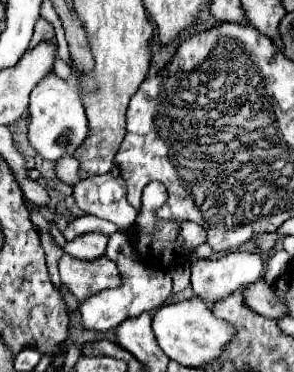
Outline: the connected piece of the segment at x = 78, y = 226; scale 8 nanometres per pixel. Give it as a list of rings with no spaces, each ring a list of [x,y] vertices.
[[[83,215],[83,217],[75,217],[69,221],[69,225],[65,227],[65,231],[61,231],[61,235],[65,237],[65,241],[71,241],[83,233],[89,233],[89,231],[101,231],[101,233],[115,233],[119,231],[117,225],[105,221],[105,219],[97,219],[93,215]]]

